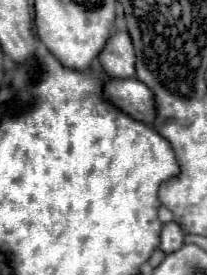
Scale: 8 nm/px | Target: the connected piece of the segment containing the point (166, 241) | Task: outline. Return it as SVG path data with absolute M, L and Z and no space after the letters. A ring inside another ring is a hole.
M169 222L169 224L163 224L163 232L161 232L161 250L165 254L177 250L181 244L183 244L183 230L175 224L175 222Z

